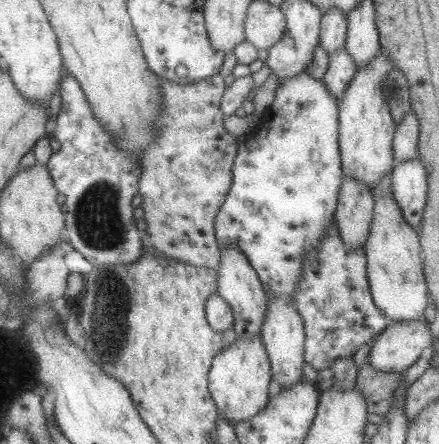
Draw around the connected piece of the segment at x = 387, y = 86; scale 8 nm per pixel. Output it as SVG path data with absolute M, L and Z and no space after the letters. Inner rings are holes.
M393 68L382 81L383 99L396 125L399 125L412 109L411 92L407 78L402 71Z

